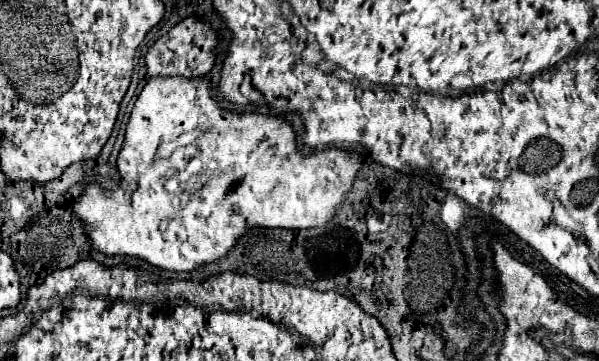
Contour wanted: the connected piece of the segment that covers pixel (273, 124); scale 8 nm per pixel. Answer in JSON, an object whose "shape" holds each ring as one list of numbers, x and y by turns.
{"shape":[[154,78,150,80,144,90,138,96,138,102,130,114,130,122,126,126,126,140,124,148,118,156,118,170,122,174,122,180,114,190,102,190,96,184,90,184,84,188,84,196,74,204,74,214,86,224,86,232,90,236,90,242,96,250,116,256,136,256,152,266,174,270,174,272,192,272,198,264,208,264,214,260,220,260,226,256,226,252,236,244,238,236,244,234,248,228,264,226,264,228,288,228,288,230,300,230,300,228,318,228,324,226,340,208,344,202,348,190,352,188,354,176,360,168,358,156,352,156,344,150,324,150,324,152,310,152,308,156,300,156,294,144,294,130,288,122,282,118,266,118,260,114,234,114,228,110,222,110,218,100,214,100,210,92,210,84,206,80,182,80,182,78]]}

